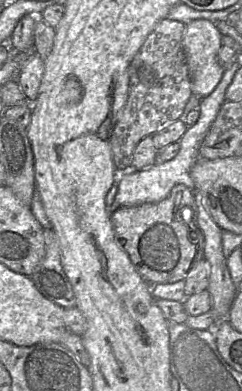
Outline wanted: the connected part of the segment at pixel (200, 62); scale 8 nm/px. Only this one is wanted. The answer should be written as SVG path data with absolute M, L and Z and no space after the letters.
M195 19L185 27L183 48L192 93L200 98L208 96L220 82L225 71L219 63L222 34L207 19Z

